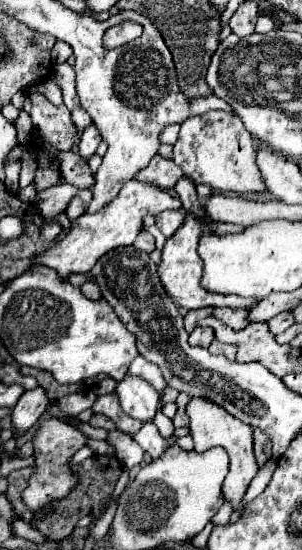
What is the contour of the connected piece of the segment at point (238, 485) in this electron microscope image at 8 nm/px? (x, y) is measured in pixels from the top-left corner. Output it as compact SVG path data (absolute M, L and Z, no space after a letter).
M199 397L189 401L187 415L191 419L191 437L195 441L195 451L197 453L203 453L203 451L213 449L217 445L227 451L227 455L229 455L229 473L223 481L221 493L223 493L223 499L231 503L233 511L243 513L245 505L241 501L247 493L247 487L249 487L251 479L259 471L259 467L255 463L255 457L253 457L253 429L251 429L251 425L245 425L243 421L237 421L237 417L225 413L225 409L221 409L219 405L213 405L209 401L201 401Z

